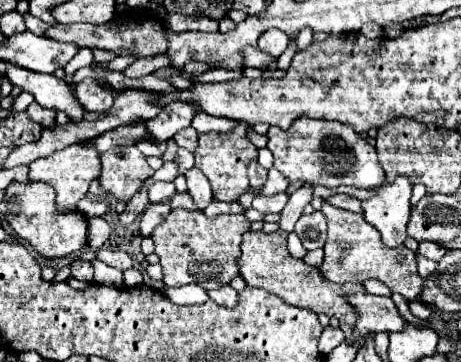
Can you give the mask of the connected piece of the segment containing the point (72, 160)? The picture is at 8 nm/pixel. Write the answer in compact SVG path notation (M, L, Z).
M74 144L74 146L68 146L68 150L52 154L48 158L38 158L28 166L28 178L32 182L50 184L56 190L56 208L58 210L76 210L78 202L88 192L90 180L100 176L100 154L94 148Z

